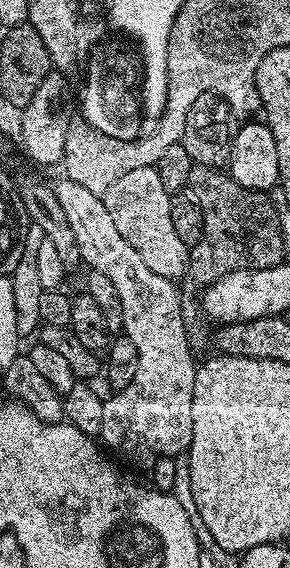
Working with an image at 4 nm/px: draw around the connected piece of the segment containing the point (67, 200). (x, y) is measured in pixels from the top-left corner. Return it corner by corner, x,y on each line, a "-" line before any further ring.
66,178
60,180
59,185
54,185
53,191
61,202
61,210
65,210
65,218
69,218
69,226
73,226
73,235
77,238
84,265
105,274
105,278
113,282
113,290
117,290
119,299
122,331
133,342
133,346
137,346
139,359
133,382
129,382
125,390
111,392
104,399
101,410
103,425
98,439
119,456
140,456
143,460
148,459
147,461
160,456
182,457
190,449
193,438
193,382
197,367
197,359
191,353
193,340
187,331
187,321
183,318
184,301
179,300
176,285
161,274
153,274
153,270
145,266
141,254
137,254
137,250
133,250
133,246
129,246
129,242
121,238
121,233
117,231
109,210
105,210
103,197
98,191
77,186
77,182

